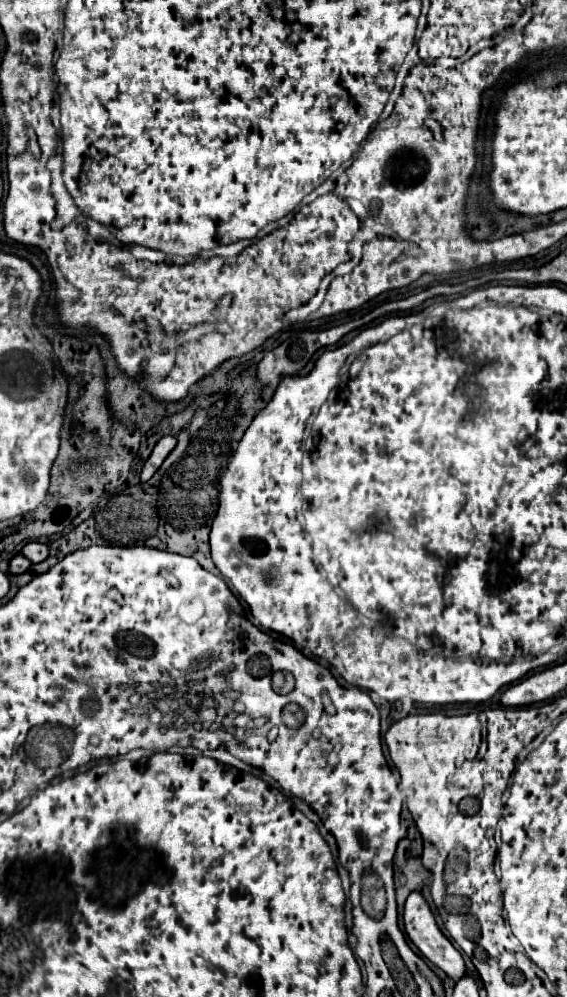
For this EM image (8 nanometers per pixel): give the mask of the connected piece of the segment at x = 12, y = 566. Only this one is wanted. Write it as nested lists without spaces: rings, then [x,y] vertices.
[[[23,555],[13,557],[11,563],[9,563],[9,573],[11,573],[11,575],[21,575],[21,573],[25,573],[25,571],[29,571],[29,569],[31,569],[31,563],[29,563]]]

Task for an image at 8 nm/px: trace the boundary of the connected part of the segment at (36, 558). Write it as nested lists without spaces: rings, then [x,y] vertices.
[[[31,541],[29,545],[25,545],[23,555],[25,555],[31,563],[41,563],[41,561],[47,559],[47,555],[49,555],[49,547],[47,547],[45,543],[35,543],[35,541]]]

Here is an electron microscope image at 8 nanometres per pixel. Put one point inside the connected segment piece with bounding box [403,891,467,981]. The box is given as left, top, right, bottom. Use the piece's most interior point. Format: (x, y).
(420, 924)

